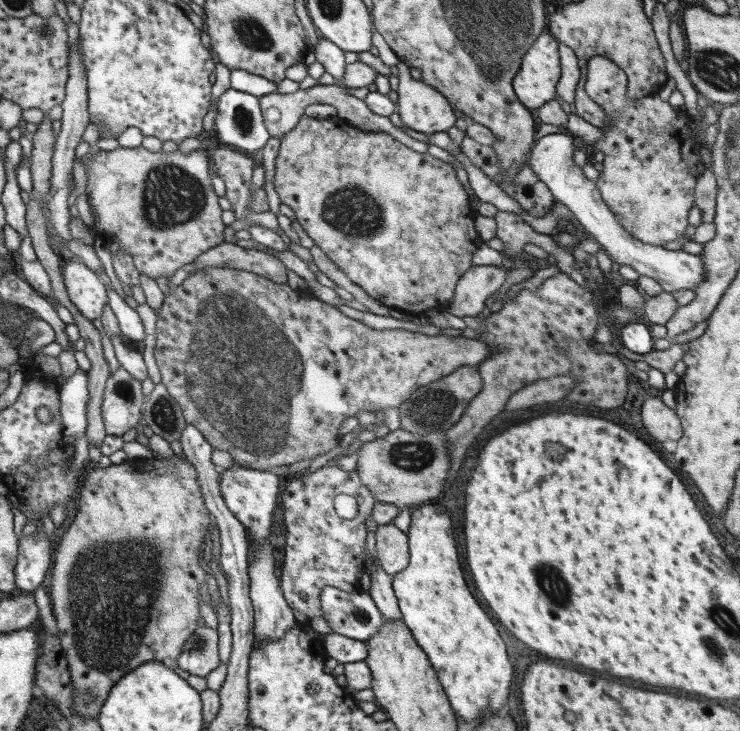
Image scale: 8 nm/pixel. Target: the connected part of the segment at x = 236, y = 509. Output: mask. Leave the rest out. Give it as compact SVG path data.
M239 465L219 470L222 470L219 490L226 507L245 527L249 537L257 542L263 542L271 533L272 515L278 502L278 493L280 493L280 477L272 472L248 469Z

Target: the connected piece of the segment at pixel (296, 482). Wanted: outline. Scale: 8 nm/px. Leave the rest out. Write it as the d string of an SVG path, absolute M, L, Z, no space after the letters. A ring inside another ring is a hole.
M339 465L325 466L314 473L306 472L293 478L287 482L281 497L287 531L284 566L280 574L284 598L309 621L323 618L320 593L325 586L346 592L363 592L358 585L358 572L365 570L365 521L372 515L377 501L372 498L356 470L346 471ZM338 494L348 494L358 500L358 517L352 520L338 518L334 512L334 496Z

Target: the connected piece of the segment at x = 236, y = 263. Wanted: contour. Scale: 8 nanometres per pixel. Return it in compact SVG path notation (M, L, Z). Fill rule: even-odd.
M226 241L209 248L193 260L194 272L215 266L216 268L244 269L277 283L287 283L286 267L274 254L257 249L244 248Z

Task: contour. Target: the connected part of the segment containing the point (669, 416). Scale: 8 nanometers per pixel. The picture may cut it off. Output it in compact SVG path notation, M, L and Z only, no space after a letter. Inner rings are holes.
M650 397L641 408L646 430L660 442L678 440L683 433L680 417L675 409L667 407L660 397Z

